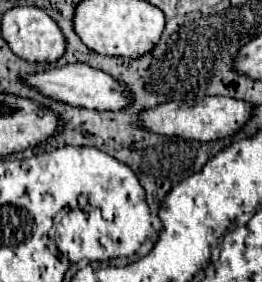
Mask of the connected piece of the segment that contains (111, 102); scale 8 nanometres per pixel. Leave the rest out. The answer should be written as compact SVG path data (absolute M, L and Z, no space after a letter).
M66 64L64 68L50 66L46 72L26 76L26 82L38 88L42 94L54 100L62 100L70 106L82 106L82 108L94 108L94 110L122 110L134 100L126 84L88 64Z

